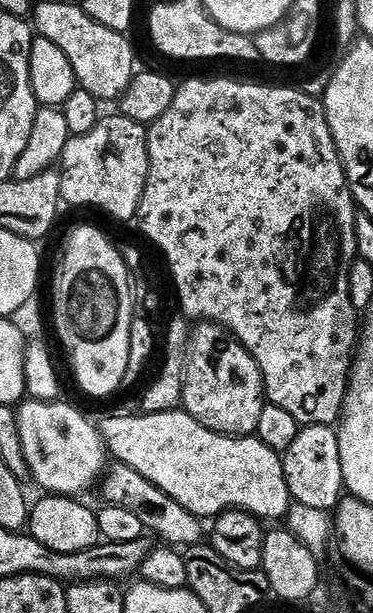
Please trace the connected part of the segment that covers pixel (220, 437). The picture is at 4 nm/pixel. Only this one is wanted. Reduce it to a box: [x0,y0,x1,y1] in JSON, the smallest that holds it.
[98,408,290,520]

